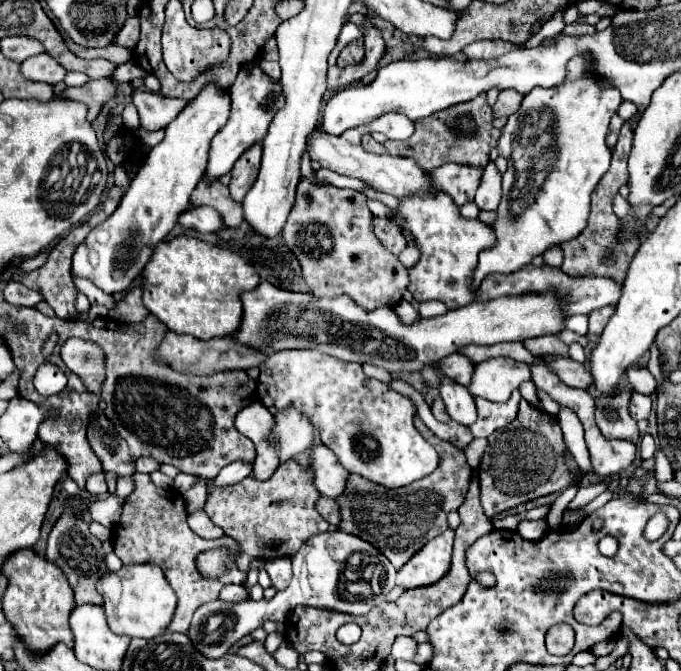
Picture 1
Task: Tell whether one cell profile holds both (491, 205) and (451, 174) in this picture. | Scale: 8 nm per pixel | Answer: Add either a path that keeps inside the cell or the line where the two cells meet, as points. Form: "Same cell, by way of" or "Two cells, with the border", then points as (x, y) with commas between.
Two cells, with the border (474, 202), (476, 191), (480, 186), (484, 174), (484, 168)

